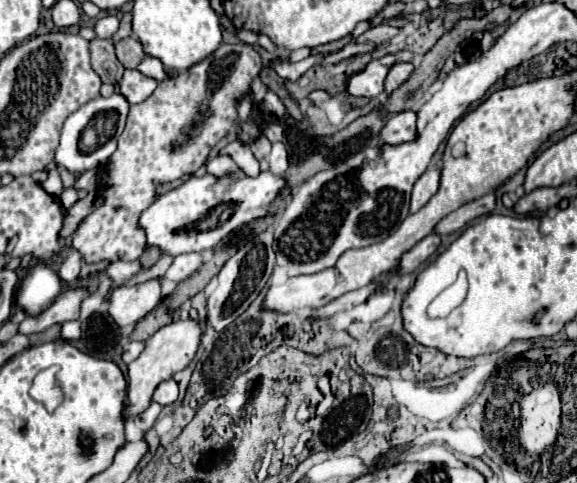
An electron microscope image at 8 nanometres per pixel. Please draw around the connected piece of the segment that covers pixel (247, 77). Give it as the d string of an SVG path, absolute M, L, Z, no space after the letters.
M220 44L220 48L208 56L204 62L198 62L192 66L192 70L186 72L172 72L170 80L164 80L158 84L154 94L146 98L144 102L130 106L128 122L118 138L118 148L108 160L108 174L104 180L104 188L100 188L100 194L104 196L104 204L86 216L82 224L72 234L72 246L84 256L88 262L100 262L100 260L132 260L138 258L144 250L144 234L136 230L136 218L140 216L140 210L148 208L152 204L152 198L156 198L156 184L160 182L172 182L176 178L182 178L184 174L196 172L208 158L208 154L228 136L228 132L236 124L236 102L242 98L250 86L250 82L258 76L264 60L254 50L252 44Z

